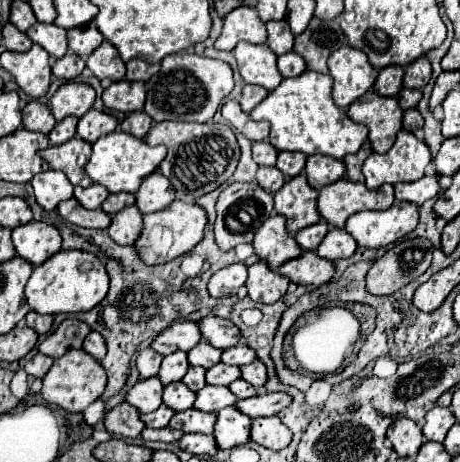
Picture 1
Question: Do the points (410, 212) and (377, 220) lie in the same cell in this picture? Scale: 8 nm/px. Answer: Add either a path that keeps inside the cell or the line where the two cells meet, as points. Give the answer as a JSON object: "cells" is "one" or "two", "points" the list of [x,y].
{"cells":"one","points":[[393,224]]}

